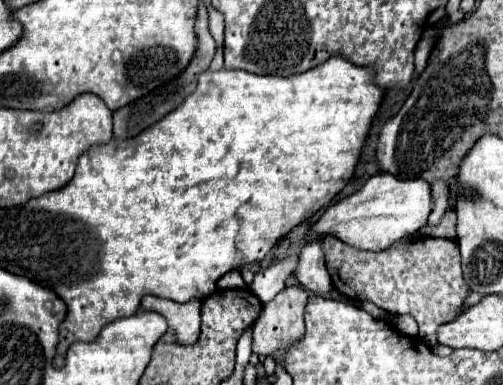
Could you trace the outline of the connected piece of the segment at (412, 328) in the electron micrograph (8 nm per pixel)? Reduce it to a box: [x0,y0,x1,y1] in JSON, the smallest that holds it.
[396,316,418,336]

